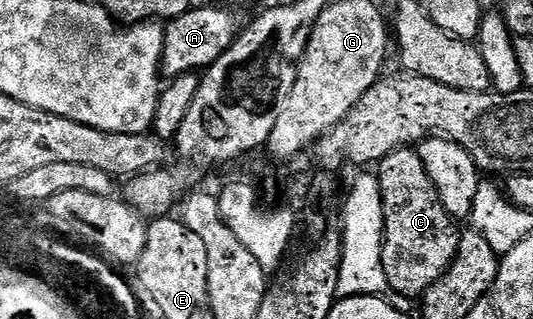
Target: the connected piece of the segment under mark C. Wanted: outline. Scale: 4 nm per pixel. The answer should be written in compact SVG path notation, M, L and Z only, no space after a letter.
M407 147L389 153L377 162L376 176L384 207L382 262L390 284L389 292L420 299L456 259L462 238L459 222L448 215L440 191L436 191L436 183L428 179L424 159L420 159L417 148Z

